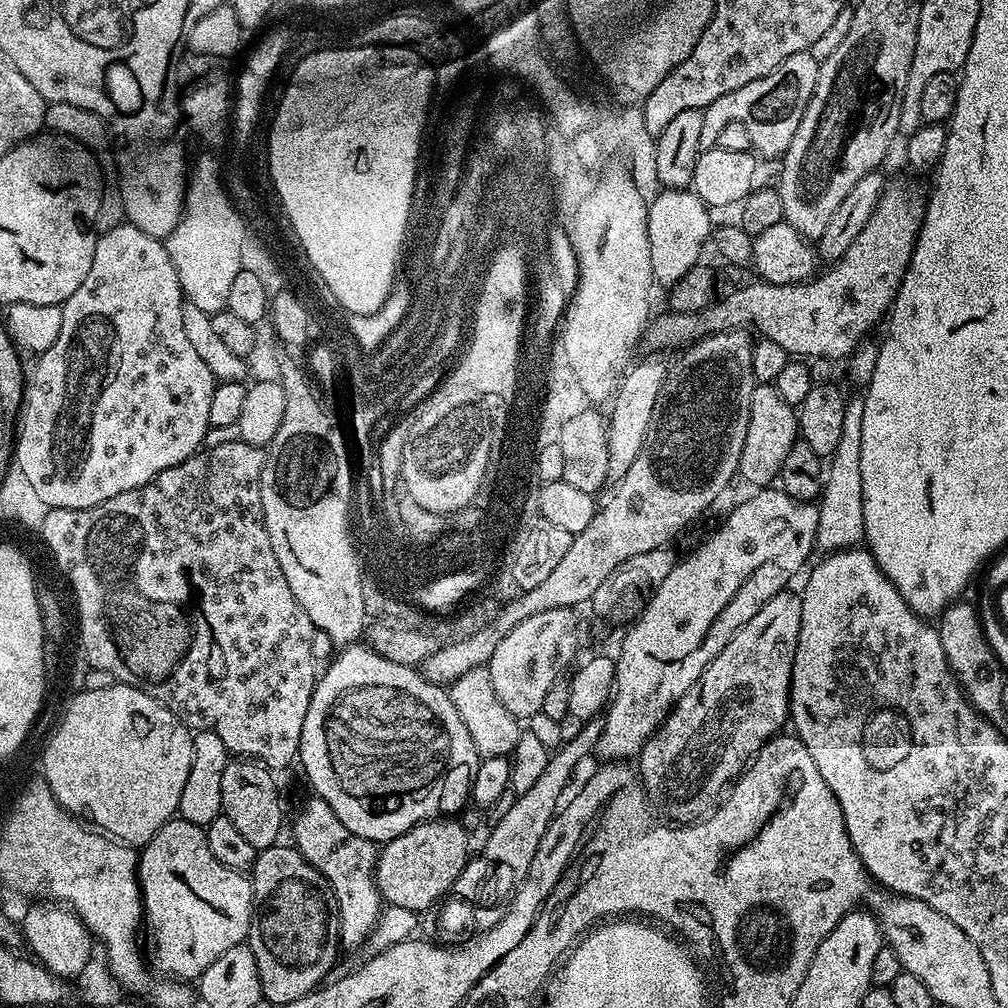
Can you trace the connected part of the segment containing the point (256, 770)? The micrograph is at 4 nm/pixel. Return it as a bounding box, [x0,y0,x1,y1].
[222,758,284,848]

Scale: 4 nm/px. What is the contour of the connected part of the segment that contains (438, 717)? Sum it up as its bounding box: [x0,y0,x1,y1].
[298,642,482,842]

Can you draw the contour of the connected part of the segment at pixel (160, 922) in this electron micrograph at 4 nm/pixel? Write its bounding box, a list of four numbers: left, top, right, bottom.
[138,818,252,982]

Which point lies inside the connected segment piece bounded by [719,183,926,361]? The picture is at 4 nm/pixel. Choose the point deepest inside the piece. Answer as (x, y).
(826, 317)

